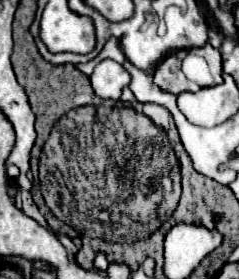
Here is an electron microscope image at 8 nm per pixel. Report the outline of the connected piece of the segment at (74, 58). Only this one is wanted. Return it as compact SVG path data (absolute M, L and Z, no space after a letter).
M35 19L35 23L33 23L33 27L31 27L31 33L33 33L33 37L35 37L35 43L37 43L37 49L39 49L39 53L41 53L41 57L45 59L45 61L49 61L49 63L53 63L53 65L65 65L65 63L73 63L73 65L77 65L77 63L85 63L85 61L91 60L91 55L73 55L73 53L51 53L45 45L43 45L43 41L39 39L39 35L37 35L37 27L39 27L39 23L37 23L37 19Z

